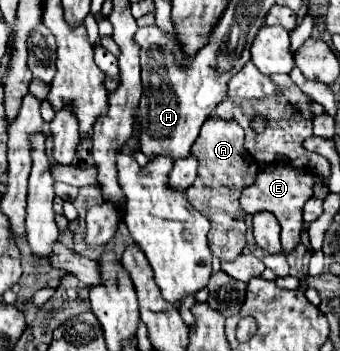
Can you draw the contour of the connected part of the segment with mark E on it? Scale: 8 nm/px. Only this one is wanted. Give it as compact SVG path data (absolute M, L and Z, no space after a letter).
M274 161L266 165L252 187L246 187L240 197L240 207L246 213L260 213L268 211L272 213L281 227L282 250L292 250L300 242L302 230L302 207L304 203L314 195L314 175L308 173L308 169L294 169L288 165L288 161Z

